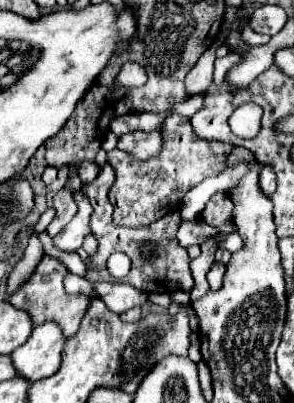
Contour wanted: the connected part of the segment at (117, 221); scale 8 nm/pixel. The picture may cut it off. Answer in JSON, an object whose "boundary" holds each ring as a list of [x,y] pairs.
{"boundary":[[[173,114],[169,116],[165,122],[163,122],[163,148],[157,156],[149,158],[147,162],[141,162],[141,160],[133,160],[131,156],[127,154],[107,154],[107,160],[109,164],[115,168],[115,184],[111,186],[109,190],[109,200],[115,208],[113,212],[113,224],[115,226],[129,226],[129,228],[137,228],[137,226],[147,226],[159,218],[163,218],[165,214],[177,210],[177,202],[181,206],[181,200],[185,196],[187,190],[191,190],[193,186],[201,184],[205,178],[213,176],[213,174],[219,174],[225,166],[227,166],[227,158],[229,154],[233,152],[233,144],[225,144],[225,142],[209,142],[209,140],[203,140],[199,138],[193,128],[191,128],[191,122],[189,118],[185,116],[179,116],[179,114]]]}

